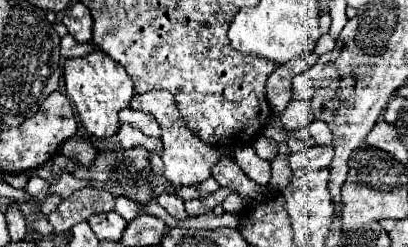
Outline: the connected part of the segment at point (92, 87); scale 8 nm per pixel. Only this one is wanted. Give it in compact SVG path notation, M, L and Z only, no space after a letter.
M96 48L84 58L66 60L64 80L66 80L66 94L76 106L76 112L88 136L102 140L118 134L118 128L120 128L118 112L130 106L130 100L134 96L132 78L124 70L124 66L120 66L108 54L102 54L102 50Z

